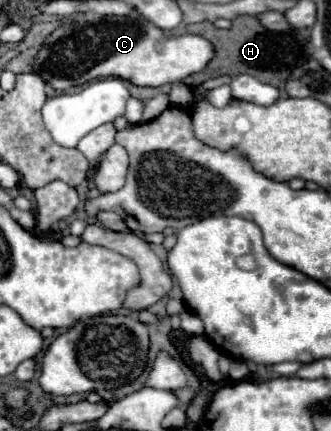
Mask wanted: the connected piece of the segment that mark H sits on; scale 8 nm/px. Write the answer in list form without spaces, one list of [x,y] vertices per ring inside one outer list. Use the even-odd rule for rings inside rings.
[[[239,16],[239,18],[235,18],[233,26],[229,30],[217,30],[211,22],[201,22],[201,24],[187,26],[187,32],[207,38],[215,48],[215,56],[205,66],[205,70],[201,70],[199,74],[191,74],[185,80],[187,86],[191,86],[191,88],[197,88],[201,82],[205,82],[209,78],[217,78],[217,76],[249,74],[249,76],[253,76],[253,78],[257,78],[261,82],[273,84],[275,88],[281,90],[281,98],[287,98],[285,82],[287,82],[291,70],[307,60],[305,46],[297,40],[297,36],[293,32],[285,32],[285,34],[269,32],[269,30],[265,30],[261,26],[261,22],[255,16]]]

